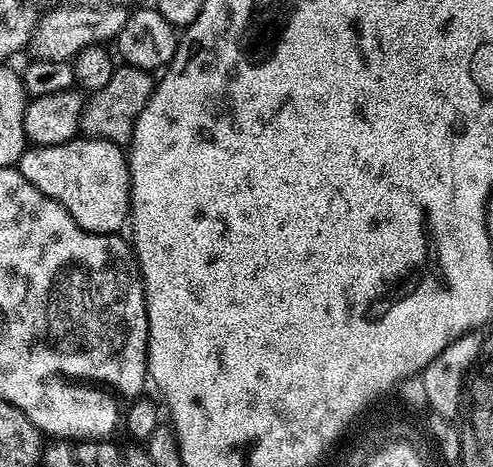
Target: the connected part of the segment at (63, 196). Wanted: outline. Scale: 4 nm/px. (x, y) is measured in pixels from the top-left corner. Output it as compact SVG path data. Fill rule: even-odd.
M77 137L62 145L29 146L18 164L18 170L30 185L34 185L46 197L58 201L74 217L74 221L82 229L99 235L110 235L119 232L120 226L129 222L128 195L124 192L124 179L128 176L128 157L125 148L119 143L111 143L105 139Z

